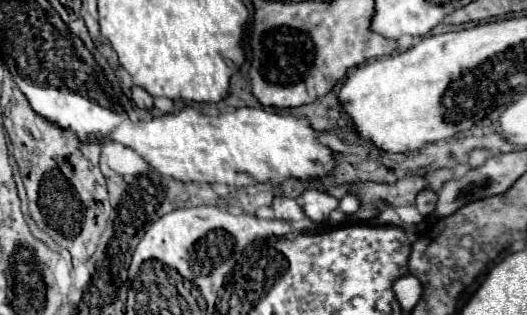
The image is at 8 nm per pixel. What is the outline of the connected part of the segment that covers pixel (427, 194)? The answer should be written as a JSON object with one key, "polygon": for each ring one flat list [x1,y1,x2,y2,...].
{"polygon":[[429,187,423,189,423,191,417,195,417,201,415,201,415,205,417,205,417,209,421,211,423,217,429,217,429,215,433,213,435,203,437,203,437,193,435,193,433,189,429,189]]}

